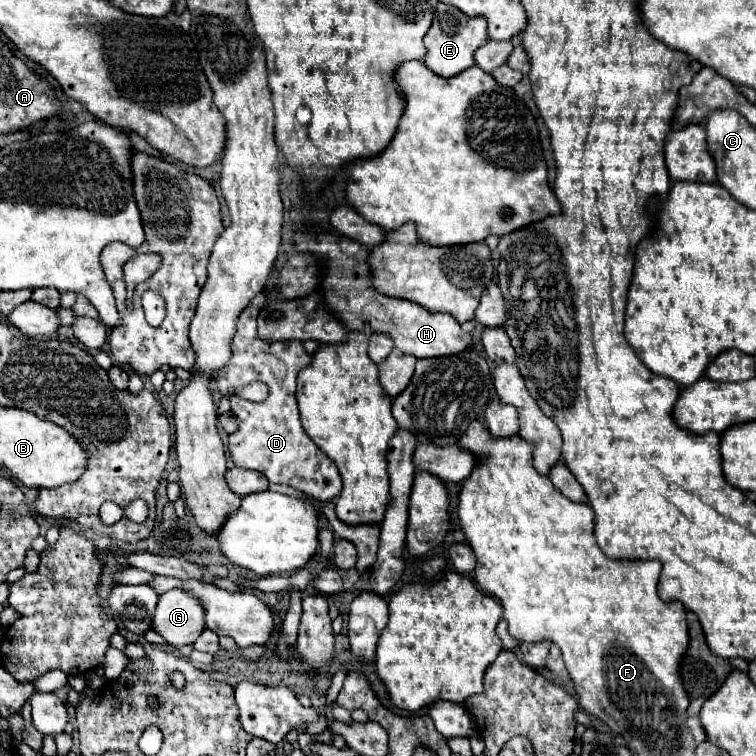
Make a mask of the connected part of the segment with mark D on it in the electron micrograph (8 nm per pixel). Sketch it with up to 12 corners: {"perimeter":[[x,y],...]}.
{"perimeter":[[257,296],[239,317],[221,394],[255,380],[263,402],[231,396],[237,466],[317,500],[339,472],[305,434],[299,340],[257,336]]}

